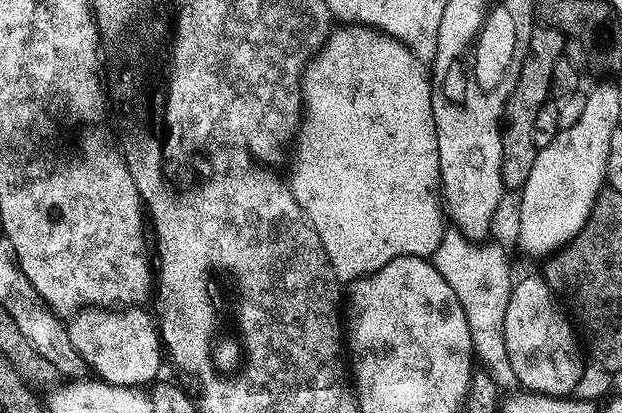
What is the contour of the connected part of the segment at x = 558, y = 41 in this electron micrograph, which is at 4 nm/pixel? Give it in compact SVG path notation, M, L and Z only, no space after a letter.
M538 26L531 31L530 45L526 51L520 74L516 78L516 86L510 91L510 97L506 100L502 130L503 189L521 190L528 181L528 176L539 152L532 135L532 125L536 123L536 113L540 111L540 106L551 99L552 66L556 66L556 62L563 59L562 47L565 44L568 44L567 37L555 28Z

